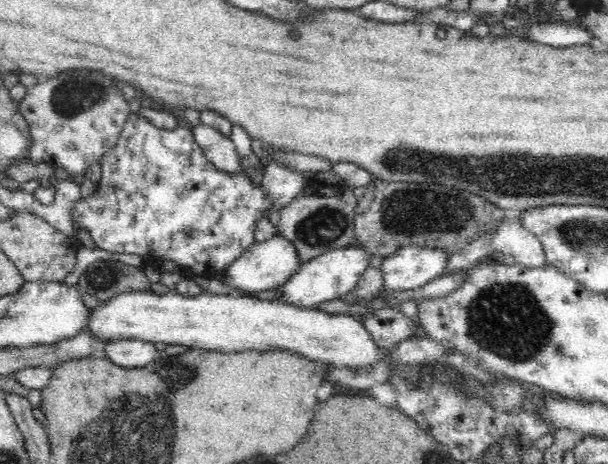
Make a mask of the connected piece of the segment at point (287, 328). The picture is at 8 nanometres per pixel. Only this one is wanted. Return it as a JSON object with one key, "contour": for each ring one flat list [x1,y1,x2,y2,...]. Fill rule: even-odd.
{"contour":[[170,291,162,295,130,292,118,294,98,305,91,310,91,320,84,331,107,341,164,342,167,345,218,352,285,349,301,354,312,362,346,368,372,368,392,352,374,342,360,317,302,309,252,296,235,298,232,295,203,292,188,297]]}

